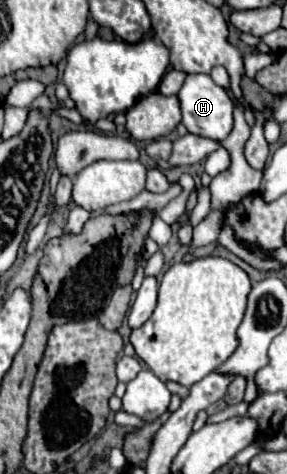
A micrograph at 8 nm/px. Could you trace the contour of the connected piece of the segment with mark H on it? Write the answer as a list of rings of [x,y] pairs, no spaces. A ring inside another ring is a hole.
[[[189,74],[183,88],[179,90],[179,102],[183,112],[183,126],[197,136],[223,142],[233,130],[233,102],[227,92],[217,86],[209,74]]]

